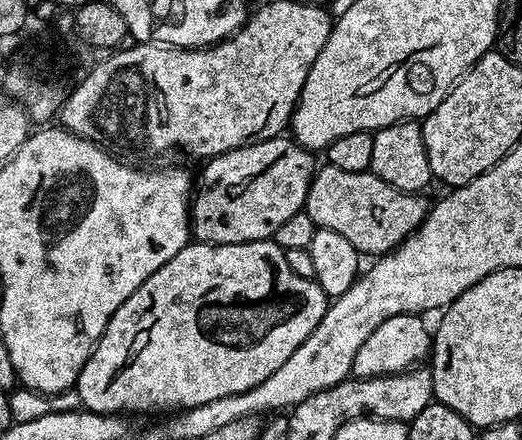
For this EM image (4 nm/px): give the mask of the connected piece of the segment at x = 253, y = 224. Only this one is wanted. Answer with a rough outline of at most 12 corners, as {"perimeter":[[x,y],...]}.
{"perimeter":[[289,136],[205,160],[199,243],[273,238],[305,208],[315,156]]}

